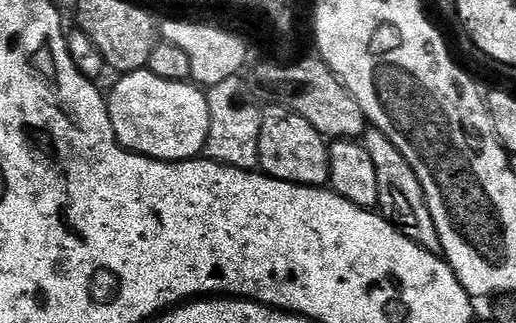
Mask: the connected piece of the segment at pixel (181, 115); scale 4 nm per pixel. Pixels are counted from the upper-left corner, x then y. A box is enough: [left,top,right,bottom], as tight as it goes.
[106,69,209,162]

